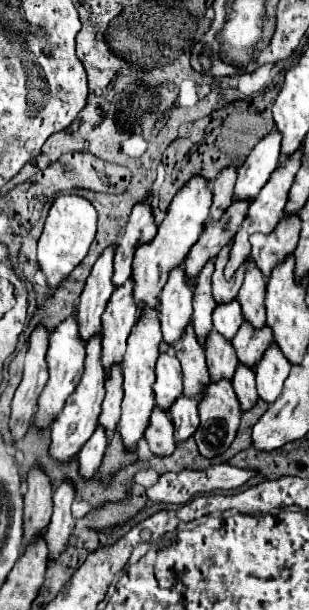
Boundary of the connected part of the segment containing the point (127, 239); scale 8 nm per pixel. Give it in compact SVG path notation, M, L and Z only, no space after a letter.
M150 200L140 202L134 206L128 226L124 228L118 244L116 244L116 254L114 254L114 276L112 284L122 286L130 278L130 268L132 268L132 258L138 246L148 244L152 236L156 234L156 224L152 218L150 210Z

